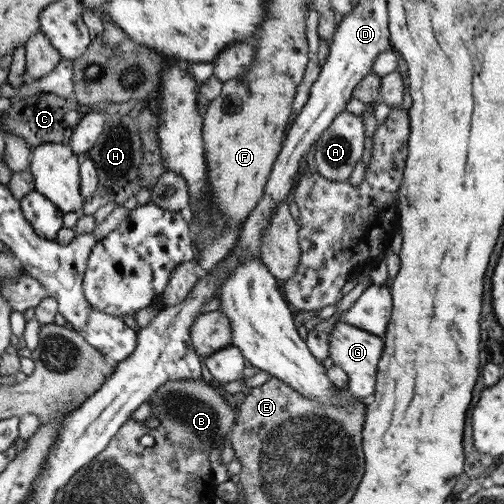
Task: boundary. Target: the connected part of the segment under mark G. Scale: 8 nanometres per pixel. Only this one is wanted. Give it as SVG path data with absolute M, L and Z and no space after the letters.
M339 320L328 336L328 356L332 364L339 366L347 375L346 389L359 399L373 394L377 363L382 353L383 343L380 337L355 328Z

